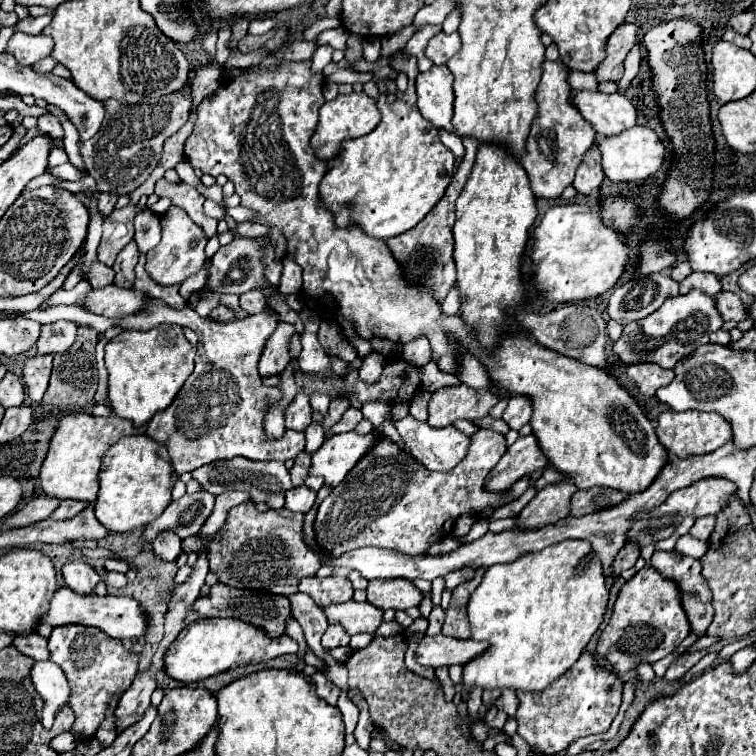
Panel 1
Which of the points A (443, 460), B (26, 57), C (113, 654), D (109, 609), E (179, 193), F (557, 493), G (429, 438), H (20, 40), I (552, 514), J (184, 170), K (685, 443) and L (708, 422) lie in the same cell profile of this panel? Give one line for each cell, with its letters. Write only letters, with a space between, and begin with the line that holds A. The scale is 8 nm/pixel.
A G
B H
C
D
E
F I
J
K L

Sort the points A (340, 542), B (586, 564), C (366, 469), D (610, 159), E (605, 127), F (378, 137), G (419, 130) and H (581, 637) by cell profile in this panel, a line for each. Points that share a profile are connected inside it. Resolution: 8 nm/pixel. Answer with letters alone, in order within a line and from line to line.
A C
B H
D
E
F G

